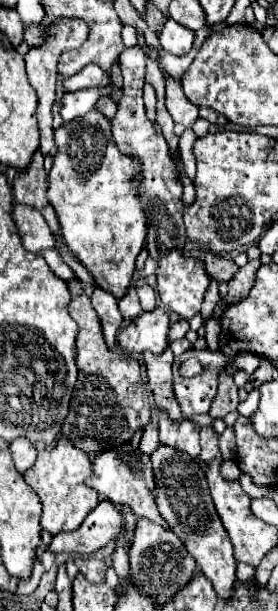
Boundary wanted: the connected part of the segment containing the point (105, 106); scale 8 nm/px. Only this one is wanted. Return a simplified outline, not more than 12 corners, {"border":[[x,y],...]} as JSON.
{"border":[[109,96],[99,98],[95,104],[101,114],[107,118],[115,114],[117,102]]}

